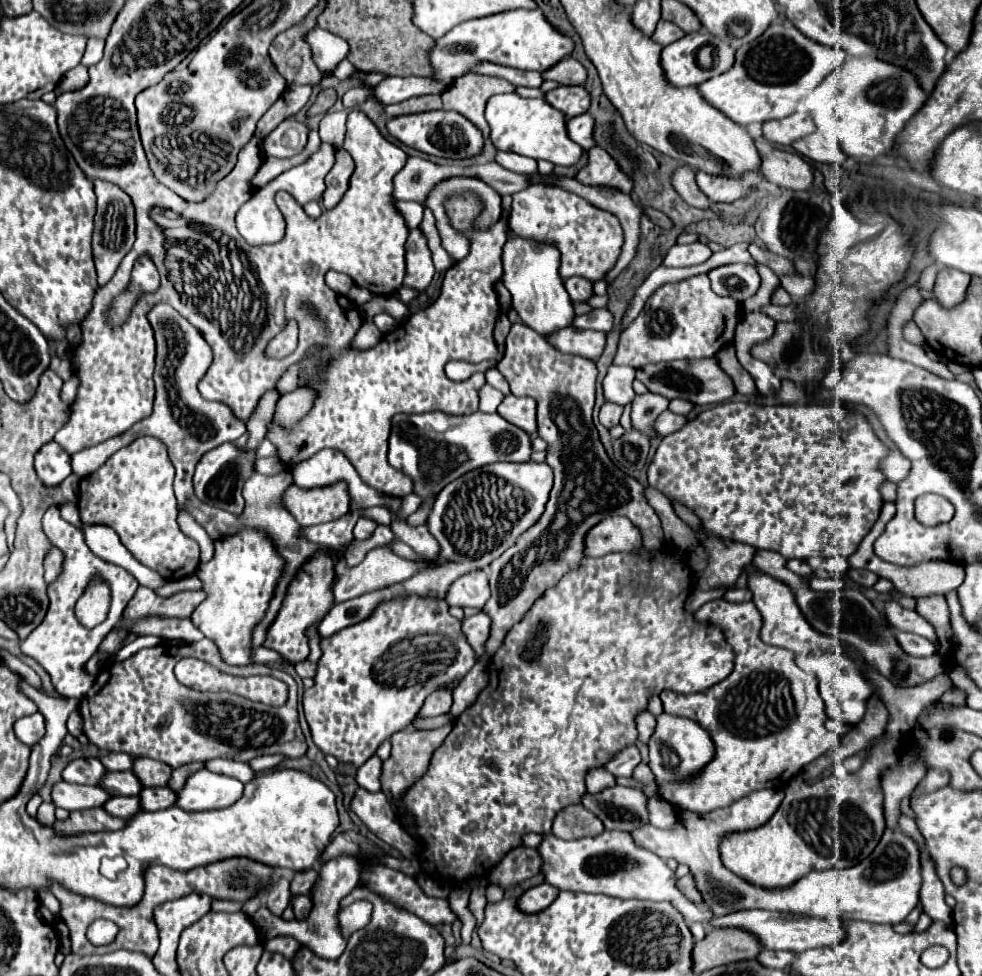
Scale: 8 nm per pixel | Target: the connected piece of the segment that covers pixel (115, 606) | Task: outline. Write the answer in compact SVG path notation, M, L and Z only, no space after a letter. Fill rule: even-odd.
M51 506L45 512L42 518L42 528L45 530L47 538L51 540L51 544L57 546L65 554L65 564L63 564L61 576L53 584L49 584L47 592L51 598L51 606L47 610L47 618L43 618L43 622L25 640L21 640L21 652L35 658L51 674L53 686L59 694L83 698L83 694L87 694L87 690L91 688L91 682L95 680L95 678L87 678L87 674L83 674L83 662L87 662L87 658L91 658L91 654L95 654L95 650L99 648L105 634L113 628L113 624L123 614L125 606L133 598L139 584L125 570L119 570L117 566L111 566L95 556L86 545L81 530L77 530L75 526L65 522L61 518L57 506ZM99 576L101 576L101 580L107 582L107 586L111 590L111 606L109 606L107 618L99 626L89 630L75 618L73 608L75 608L75 602L83 596L89 582Z

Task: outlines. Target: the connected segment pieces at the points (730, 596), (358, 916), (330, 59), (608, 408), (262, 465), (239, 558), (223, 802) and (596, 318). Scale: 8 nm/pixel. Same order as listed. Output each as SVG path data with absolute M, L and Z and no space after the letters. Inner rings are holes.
M731 588L731 590L727 590L727 594L723 598L727 598L729 602L731 600L733 602L747 602L747 600L753 598L753 594L751 594L749 588Z
M357 901L347 908L339 909L337 917L346 940L355 930L364 928L369 923L371 913L372 904L368 901Z
M323 28L311 30L311 34L307 34L307 42L313 50L315 64L323 76L331 76L337 64L349 54L349 44L341 36L335 36Z
M605 402L599 410L599 422L605 428L613 428L619 424L619 418L623 414L623 406L621 404L613 404L613 402Z
M261 458L255 462L255 472L259 474L279 474L283 470L283 464L277 458Z
M245 528L229 538L215 540L215 556L207 564L199 564L195 574L203 580L207 600L191 616L193 624L217 644L223 662L231 666L253 664L251 638L255 626L263 620L273 598L285 560L275 550L273 538L261 528Z
M207 768L191 774L179 792L177 806L183 810L217 810L235 804L243 796L243 784L231 776L209 772Z
M605 308L593 310L591 314L585 316L577 316L573 322L573 326L579 330L599 330L599 332L609 332L611 324L613 324L613 316Z

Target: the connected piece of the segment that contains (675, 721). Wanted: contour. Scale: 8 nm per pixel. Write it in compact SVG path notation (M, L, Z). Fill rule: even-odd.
M661 714L657 718L655 734L649 740L649 768L657 784L679 784L697 776L715 756L715 746L711 736L687 718L671 718L671 714Z

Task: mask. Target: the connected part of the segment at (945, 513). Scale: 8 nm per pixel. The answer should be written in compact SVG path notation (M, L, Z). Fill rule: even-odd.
M935 494L922 495L915 500L917 518L925 526L937 526L953 518L953 506L943 497Z

